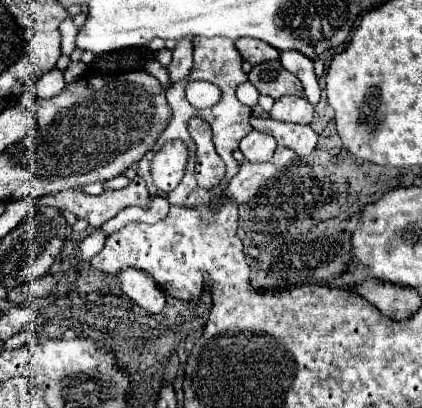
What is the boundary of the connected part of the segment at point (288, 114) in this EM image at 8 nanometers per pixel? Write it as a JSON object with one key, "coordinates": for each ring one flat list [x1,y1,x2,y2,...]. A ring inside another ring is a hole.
{"coordinates":[[302,93,302,95,284,95,282,99,276,99,270,111,270,117,278,121,292,121,292,123,306,125,312,121,312,113,314,113,314,107]]}

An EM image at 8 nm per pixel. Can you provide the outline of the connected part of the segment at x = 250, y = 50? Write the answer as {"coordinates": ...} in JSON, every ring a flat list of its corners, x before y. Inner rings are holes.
{"coordinates":[[240,38,236,41,236,49,242,53,242,57,246,61,250,61,252,65,264,63,264,61,272,61,278,59,280,51,274,51,274,47,270,47,268,43,262,43,258,39,253,38]]}

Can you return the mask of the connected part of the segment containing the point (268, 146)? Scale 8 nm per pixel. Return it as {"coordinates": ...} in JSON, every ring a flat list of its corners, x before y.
{"coordinates":[[250,131,242,141,240,141,240,151,248,161,268,161,274,155,276,149,276,139,270,133,264,131]]}

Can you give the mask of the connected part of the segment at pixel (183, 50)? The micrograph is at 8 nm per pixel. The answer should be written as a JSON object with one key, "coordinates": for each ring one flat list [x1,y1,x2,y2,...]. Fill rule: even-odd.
{"coordinates":[[182,39,172,49,172,61,166,67,166,71,170,75,170,81,176,83,180,79,186,79,190,69,192,69,192,41,190,39]]}

